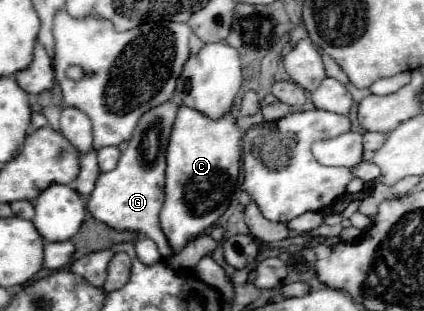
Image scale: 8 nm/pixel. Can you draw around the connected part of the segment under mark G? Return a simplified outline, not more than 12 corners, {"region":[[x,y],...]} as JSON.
{"region":[[179,106],[147,110],[87,210],[173,256],[159,228]]}

